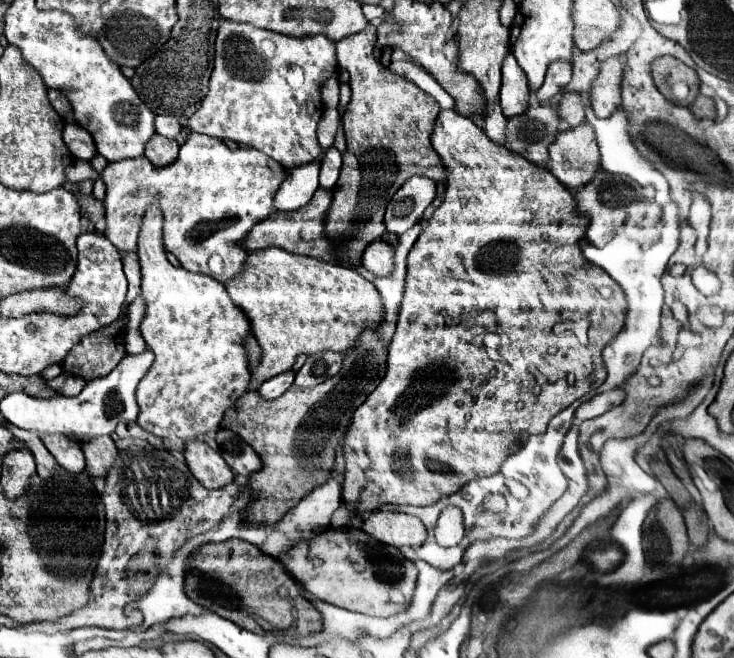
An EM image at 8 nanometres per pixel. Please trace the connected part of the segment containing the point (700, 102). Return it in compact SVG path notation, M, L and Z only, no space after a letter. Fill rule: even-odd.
M697 96L695 102L689 106L689 110L697 120L713 120L715 118L715 104L707 96Z

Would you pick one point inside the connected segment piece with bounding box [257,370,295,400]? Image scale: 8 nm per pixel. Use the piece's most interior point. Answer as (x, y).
(273, 388)

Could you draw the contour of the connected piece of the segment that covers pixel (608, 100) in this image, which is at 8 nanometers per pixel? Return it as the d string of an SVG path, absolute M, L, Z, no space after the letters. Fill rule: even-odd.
M619 56L609 58L601 64L593 86L591 86L591 108L595 114L611 116L613 110L619 108L621 102L621 76L623 76L623 60Z

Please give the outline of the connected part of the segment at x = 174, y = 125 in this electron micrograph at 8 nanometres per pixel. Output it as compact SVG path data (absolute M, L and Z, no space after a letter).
M157 116L155 118L155 128L157 128L157 134L165 136L165 138L177 138L179 132L181 132L181 124L177 120L177 116Z

